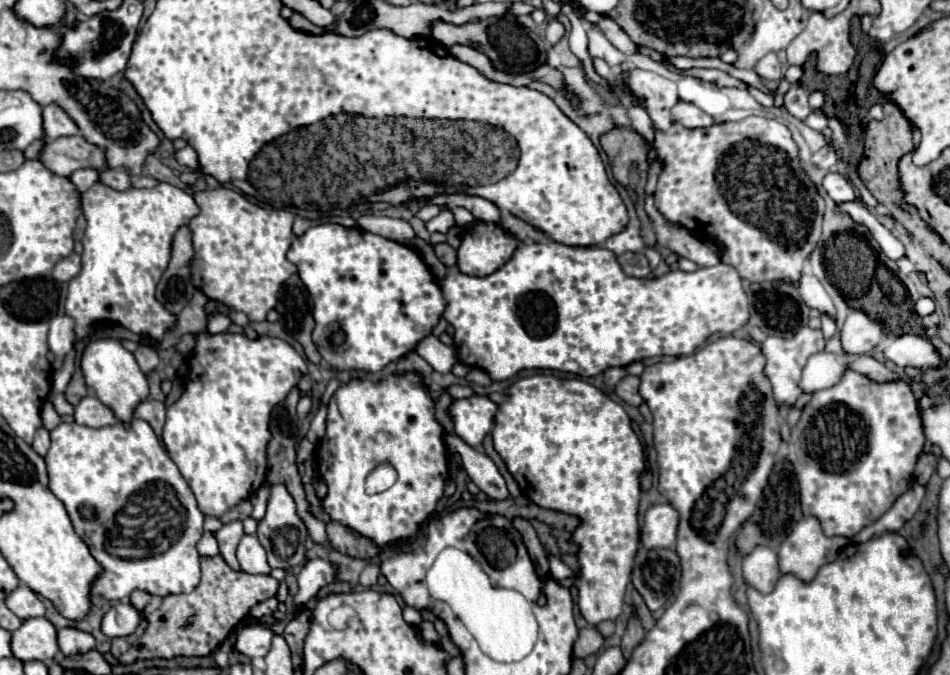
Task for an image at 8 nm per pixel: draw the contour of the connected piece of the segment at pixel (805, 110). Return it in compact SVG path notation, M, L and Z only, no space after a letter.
M794 83L790 87L790 91L784 95L784 109L790 111L790 115L794 115L798 119L804 119L812 111L808 105L808 95L798 83Z

